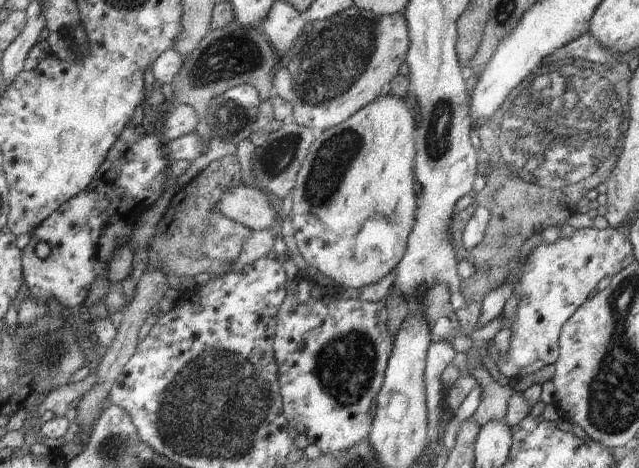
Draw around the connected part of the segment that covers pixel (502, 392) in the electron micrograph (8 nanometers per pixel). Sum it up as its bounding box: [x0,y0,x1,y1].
[471,363,514,426]

